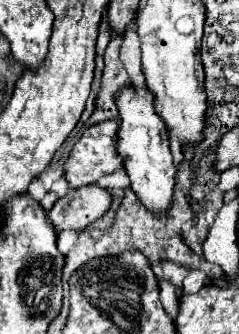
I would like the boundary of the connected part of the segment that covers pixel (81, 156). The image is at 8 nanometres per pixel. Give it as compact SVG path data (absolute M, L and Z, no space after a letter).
M104 121L88 127L74 145L64 169L72 187L94 185L104 175L122 169L122 157L116 149L116 121Z

